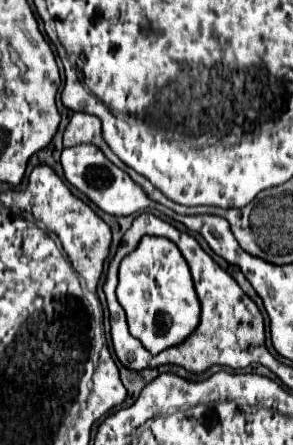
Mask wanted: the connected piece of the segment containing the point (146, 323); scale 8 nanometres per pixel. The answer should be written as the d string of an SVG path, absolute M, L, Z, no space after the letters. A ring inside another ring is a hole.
M152 235L140 239L138 247L120 263L116 295L126 311L130 333L152 355L184 343L200 323L200 301L188 263L170 239Z

